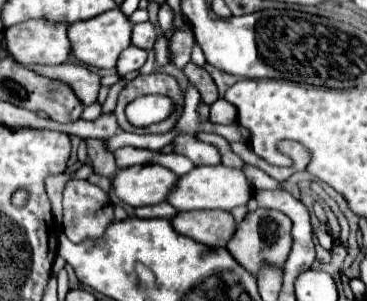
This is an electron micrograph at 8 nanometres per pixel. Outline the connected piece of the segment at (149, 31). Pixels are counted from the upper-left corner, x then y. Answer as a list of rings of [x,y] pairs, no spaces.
[[[145,21],[145,23],[133,25],[133,37],[131,37],[133,45],[149,51],[149,49],[153,49],[155,39],[157,39],[157,27],[153,23]]]

